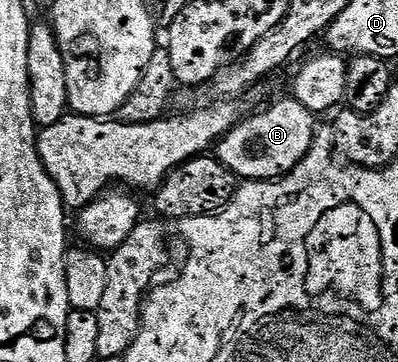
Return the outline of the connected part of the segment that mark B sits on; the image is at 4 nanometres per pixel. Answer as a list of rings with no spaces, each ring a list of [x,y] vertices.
[[[293,99],[279,101],[252,117],[236,120],[235,126],[219,140],[217,156],[230,173],[244,182],[278,181],[305,159],[317,132],[316,114],[309,112]]]

